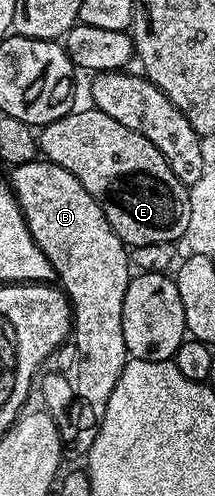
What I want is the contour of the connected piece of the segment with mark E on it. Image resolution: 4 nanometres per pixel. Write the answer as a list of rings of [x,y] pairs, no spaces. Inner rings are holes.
[[[95,107],[74,110],[44,125],[39,132],[39,152],[51,164],[63,166],[95,198],[111,230],[130,249],[151,242],[173,244],[187,227],[191,202],[189,189],[167,166],[163,154],[143,134],[107,118]]]

